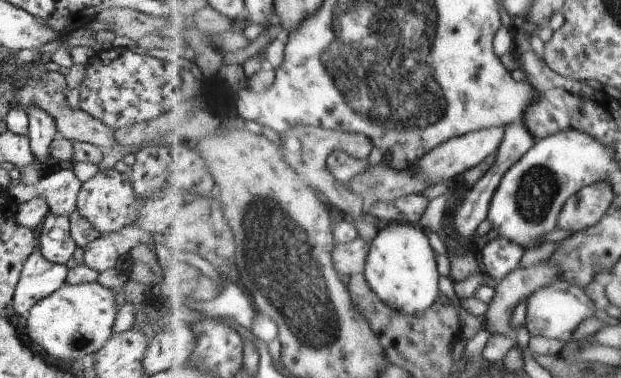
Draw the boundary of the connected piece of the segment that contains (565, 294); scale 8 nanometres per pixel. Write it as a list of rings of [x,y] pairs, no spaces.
[[[565,279],[547,287],[539,288],[527,299],[526,329],[531,335],[541,335],[546,338],[559,339],[569,343],[575,329],[587,319],[595,315],[596,305],[586,293],[585,288],[570,284]]]

